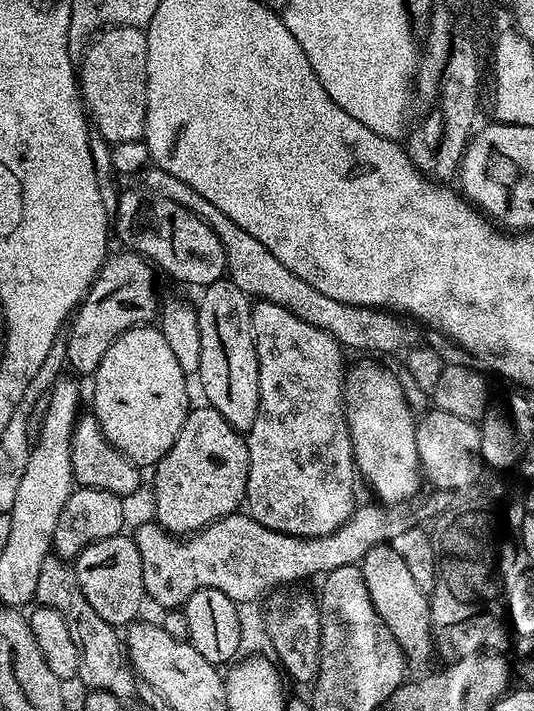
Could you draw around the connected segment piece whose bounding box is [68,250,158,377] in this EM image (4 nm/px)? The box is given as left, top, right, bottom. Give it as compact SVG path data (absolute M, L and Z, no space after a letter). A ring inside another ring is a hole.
M120 251L124 252L117 256L116 253L109 255L105 260L103 268L96 275L96 281L88 289L70 320L72 337L68 340L68 360L72 363L73 370L84 376L91 377L95 373L100 360L117 336L121 336L127 328L155 321L158 316L157 273L153 265L139 252Z

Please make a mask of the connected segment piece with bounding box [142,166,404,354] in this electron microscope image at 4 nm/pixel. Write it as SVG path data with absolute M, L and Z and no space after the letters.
M155 166L144 168L142 177L144 177L143 191L153 192L162 198L170 198L170 202L178 202L178 206L190 210L211 226L222 242L227 277L249 297L269 300L290 310L290 314L302 318L302 322L310 322L310 326L326 330L345 349L357 348L360 352L368 352L364 354L376 354L372 352L392 352L399 346L404 332L396 321L399 319L391 311L383 308L367 308L361 304L343 304L334 298L326 298L326 294L314 290L310 282L286 270L286 266L282 266L282 262L278 262L278 258L274 258L274 254L270 254L270 250L266 250L266 246L258 242L258 238L247 233L232 218L226 218L226 214L218 210L218 206L202 194L198 194L198 190L186 186L182 178Z

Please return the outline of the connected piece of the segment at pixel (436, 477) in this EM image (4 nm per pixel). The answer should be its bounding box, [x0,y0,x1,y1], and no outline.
[416,407,486,489]

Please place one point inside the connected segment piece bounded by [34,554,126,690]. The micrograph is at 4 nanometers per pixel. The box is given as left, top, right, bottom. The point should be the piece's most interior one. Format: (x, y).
(100, 651)

